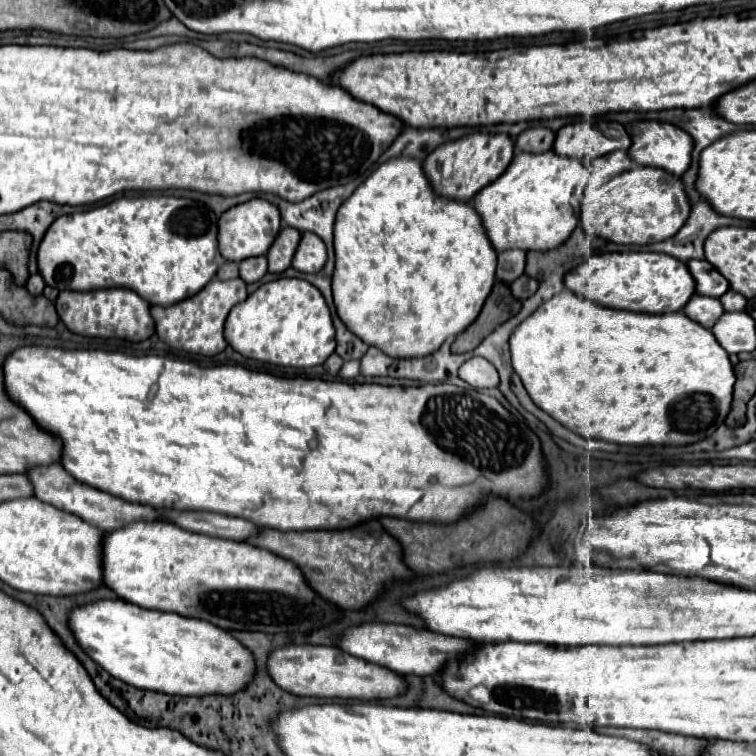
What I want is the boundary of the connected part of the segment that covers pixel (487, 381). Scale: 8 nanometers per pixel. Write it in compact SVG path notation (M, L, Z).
M469 358L459 368L459 378L477 390L495 388L499 384L499 374L495 366L485 358Z

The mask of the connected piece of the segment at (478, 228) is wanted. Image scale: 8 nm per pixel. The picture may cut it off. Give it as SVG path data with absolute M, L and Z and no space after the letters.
M399 156L399 158L383 162L365 182L361 182L355 188L353 196L349 196L349 200L345 200L337 212L335 272L333 272L333 300L337 306L337 314L355 336L365 340L369 346L377 346L377 348L385 350L389 356L397 356L397 358L427 356L427 354L435 352L449 336L457 336L459 332L463 332L479 316L483 302L495 284L495 268L497 268L497 252L495 252L493 244L487 240L487 232L485 232L481 216L467 202L437 196L423 172L423 162L413 160L411 156Z

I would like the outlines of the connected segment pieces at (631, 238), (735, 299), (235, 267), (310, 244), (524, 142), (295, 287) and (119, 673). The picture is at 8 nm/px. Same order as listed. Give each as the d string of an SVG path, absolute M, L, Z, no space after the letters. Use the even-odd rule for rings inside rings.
M635 166L617 174L597 190L585 190L581 200L581 224L587 234L603 236L617 244L661 242L689 218L689 198L683 180L661 172L661 168Z
M733 290L725 292L725 296L721 296L719 300L721 300L725 312L741 312L741 310L745 310L745 304L747 304L745 296L741 296L741 294L733 292Z
M229 260L221 262L221 266L219 266L219 272L217 272L217 278L225 280L225 278L237 278L237 276L239 276L239 264L235 264L235 262L229 262Z
M305 232L291 266L301 272L319 272L323 270L325 262L327 262L325 242L319 236L313 236L313 232Z
M539 126L539 128L527 128L525 132L521 132L517 136L515 146L525 152L545 152L553 148L553 140L555 140L555 132Z
M299 278L261 284L247 300L233 306L225 322L225 338L245 358L291 368L321 366L335 350L327 302L313 284Z
M95 600L89 604L73 606L67 614L67 626L73 632L77 644L95 664L99 664L113 678L119 678L141 690L155 690L179 696L231 694L245 688L255 672L251 652L245 650L245 646L241 646L227 630L217 628L205 620L183 618L173 612L133 606L125 600Z

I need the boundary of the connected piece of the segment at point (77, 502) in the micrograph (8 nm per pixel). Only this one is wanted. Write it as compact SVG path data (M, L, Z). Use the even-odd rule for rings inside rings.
M59 464L27 468L25 476L33 484L35 498L39 498L39 500L43 500L47 504L53 504L59 510L71 512L71 514L83 518L85 522L89 522L89 524L93 524L93 526L97 526L101 530L117 530L117 528L129 524L133 520L159 520L155 508L143 506L143 504L133 504L133 502L121 500L121 498L117 498L113 494L107 494L103 490L97 490L93 486L81 484L73 476L69 476Z

